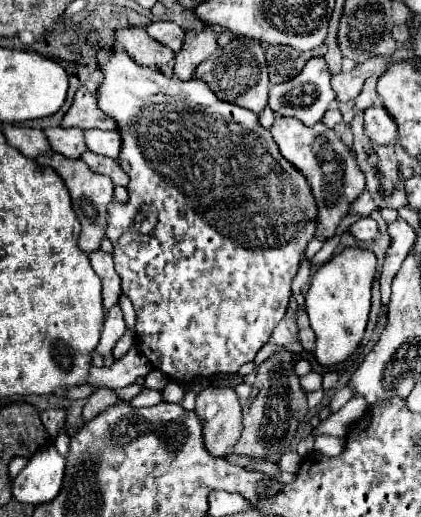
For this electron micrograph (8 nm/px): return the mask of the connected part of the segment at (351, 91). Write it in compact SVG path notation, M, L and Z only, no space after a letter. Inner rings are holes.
M374 57L370 61L358 63L352 71L348 73L338 73L332 77L332 89L336 93L338 101L350 101L356 99L364 81L374 75L374 73L382 73L386 71L394 61L390 57Z

